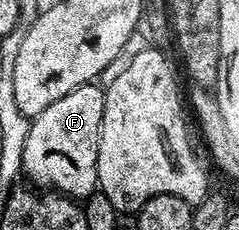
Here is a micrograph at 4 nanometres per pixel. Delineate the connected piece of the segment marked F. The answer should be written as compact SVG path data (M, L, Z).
M96 82L84 83L59 97L59 101L51 101L43 113L32 116L29 132L25 135L27 145L23 145L21 166L24 178L30 184L59 191L78 201L88 199L98 190L97 150L104 100L104 90Z

